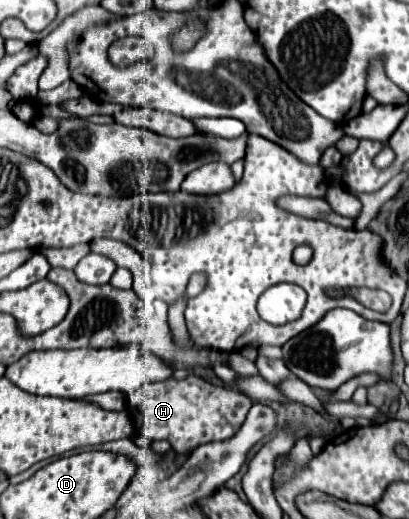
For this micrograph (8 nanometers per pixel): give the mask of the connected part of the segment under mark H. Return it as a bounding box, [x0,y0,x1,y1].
[128,375,254,455]

